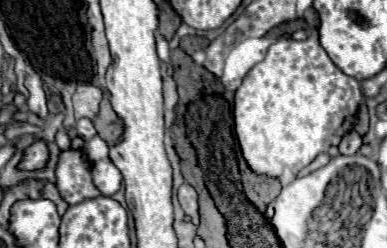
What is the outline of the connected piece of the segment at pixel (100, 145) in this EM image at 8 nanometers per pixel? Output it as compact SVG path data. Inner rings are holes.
M95 136L95 138L91 138L91 140L87 140L85 142L85 152L87 152L87 156L91 158L91 160L103 160L103 158L107 158L107 152L109 152L109 146L107 146L107 142L103 140L103 138L99 138L99 136Z

